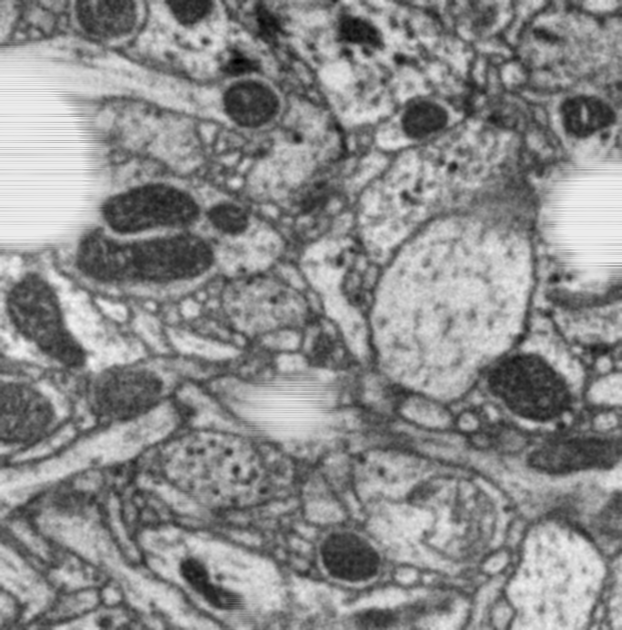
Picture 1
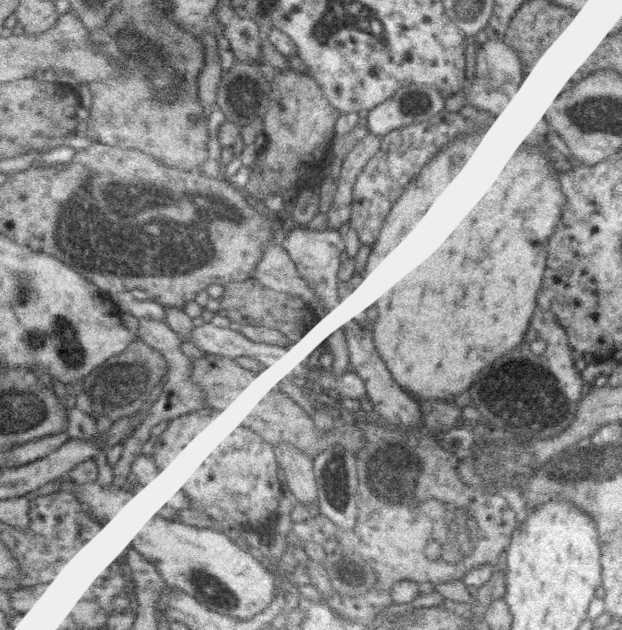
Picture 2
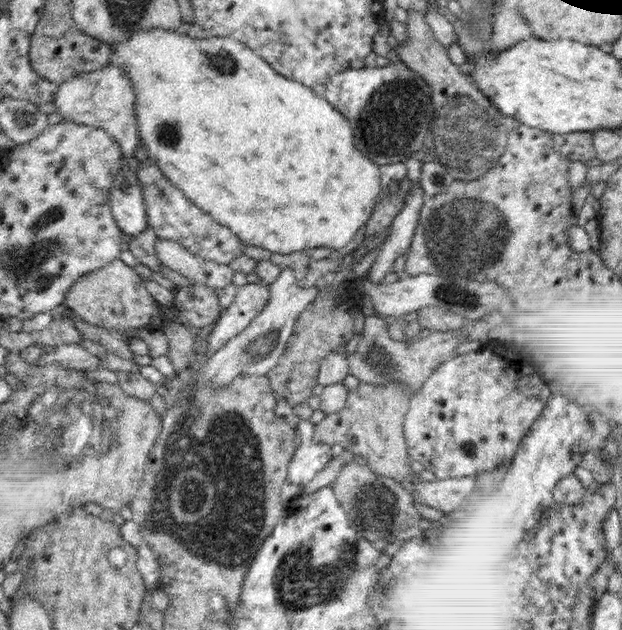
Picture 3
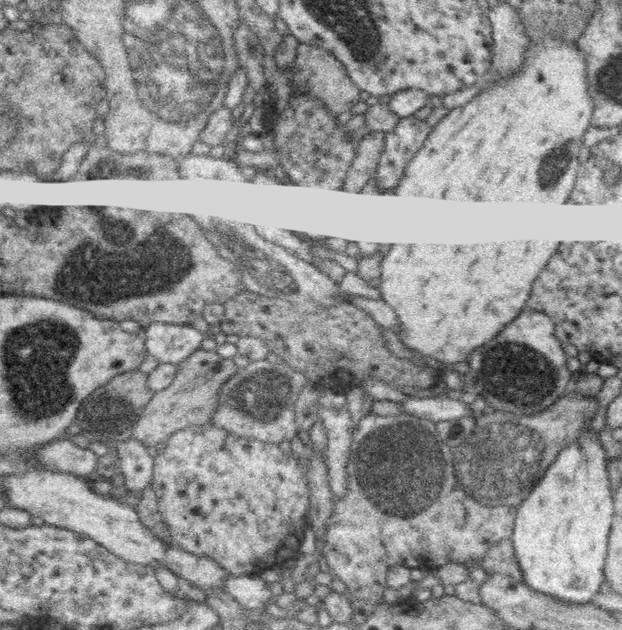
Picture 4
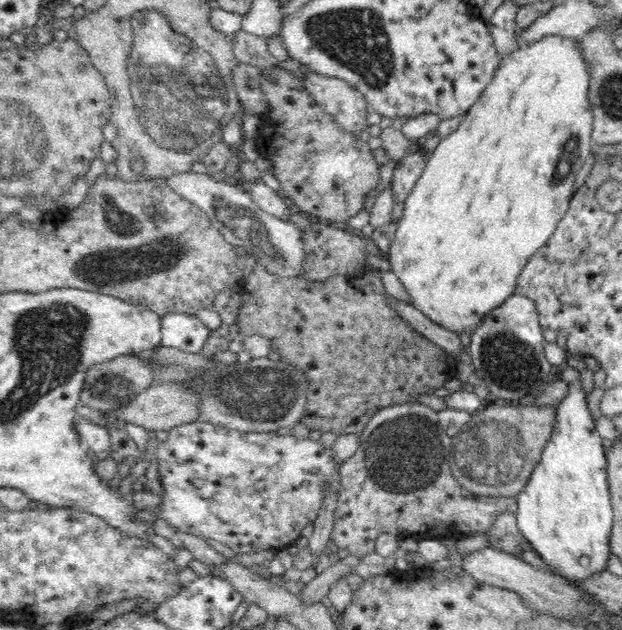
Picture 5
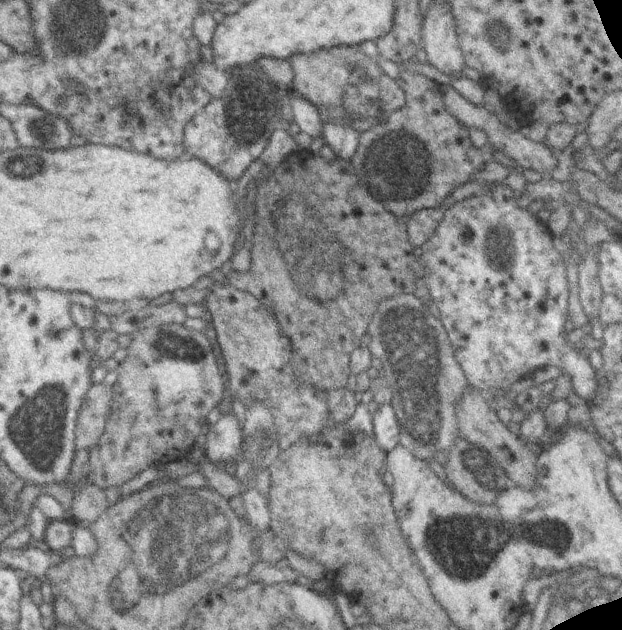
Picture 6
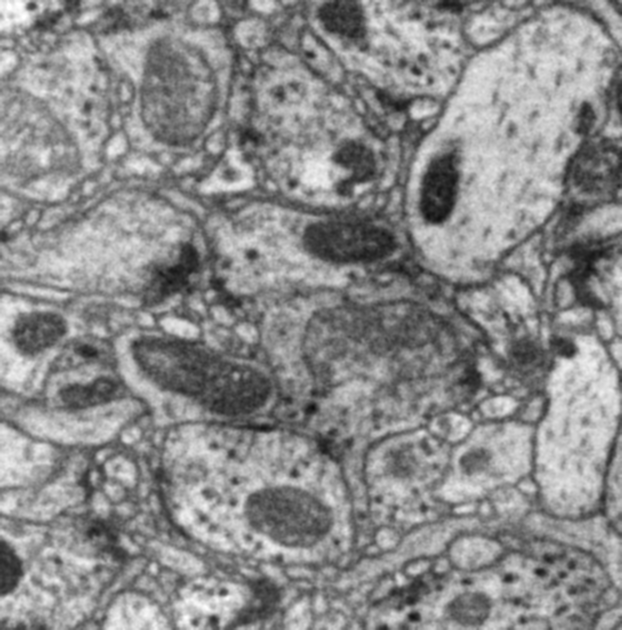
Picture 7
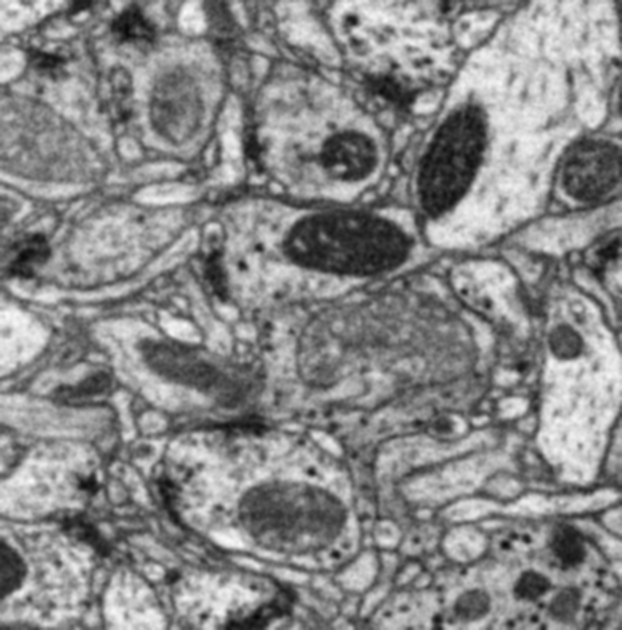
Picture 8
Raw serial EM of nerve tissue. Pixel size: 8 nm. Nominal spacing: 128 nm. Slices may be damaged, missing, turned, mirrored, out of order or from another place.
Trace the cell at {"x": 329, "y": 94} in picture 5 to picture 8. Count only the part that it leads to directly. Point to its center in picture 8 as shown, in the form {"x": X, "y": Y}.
{"x": 298, "y": 23}

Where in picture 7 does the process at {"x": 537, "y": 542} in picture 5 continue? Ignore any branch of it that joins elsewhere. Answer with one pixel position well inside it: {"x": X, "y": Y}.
{"x": 584, "y": 406}

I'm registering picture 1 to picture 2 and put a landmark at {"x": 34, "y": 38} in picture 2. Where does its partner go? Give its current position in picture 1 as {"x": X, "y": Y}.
{"x": 42, "y": 47}

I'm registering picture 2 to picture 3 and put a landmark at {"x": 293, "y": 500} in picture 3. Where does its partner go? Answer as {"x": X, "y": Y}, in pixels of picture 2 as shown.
{"x": 119, "y": 305}

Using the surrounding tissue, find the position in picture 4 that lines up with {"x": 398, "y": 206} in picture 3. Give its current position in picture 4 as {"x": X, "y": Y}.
{"x": 428, "y": 396}

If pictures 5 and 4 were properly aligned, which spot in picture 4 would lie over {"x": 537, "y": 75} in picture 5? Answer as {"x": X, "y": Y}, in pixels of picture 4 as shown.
{"x": 541, "y": 58}

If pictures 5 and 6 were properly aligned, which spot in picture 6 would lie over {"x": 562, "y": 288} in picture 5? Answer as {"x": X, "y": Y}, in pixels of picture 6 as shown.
{"x": 161, "y": 101}

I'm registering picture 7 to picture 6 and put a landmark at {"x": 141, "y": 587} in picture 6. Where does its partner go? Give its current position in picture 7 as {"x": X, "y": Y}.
{"x": 152, "y": 37}

